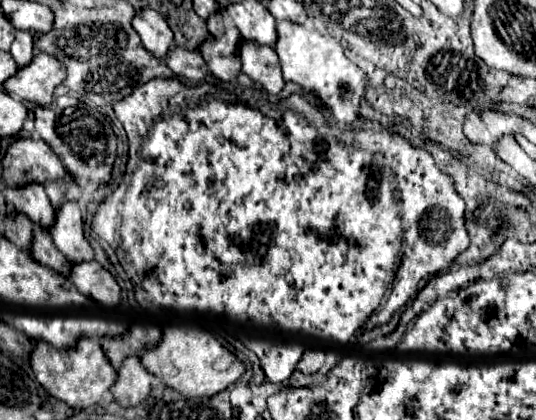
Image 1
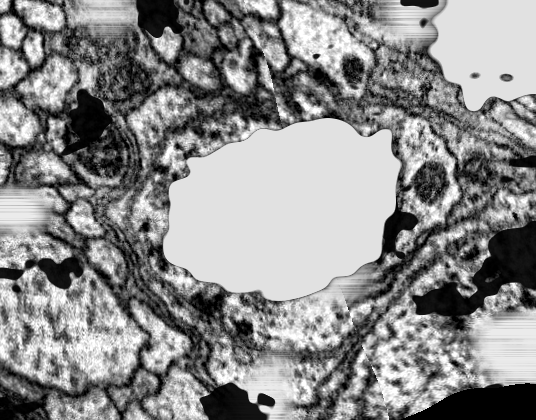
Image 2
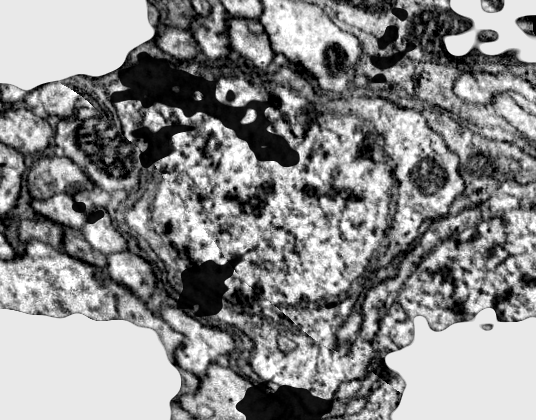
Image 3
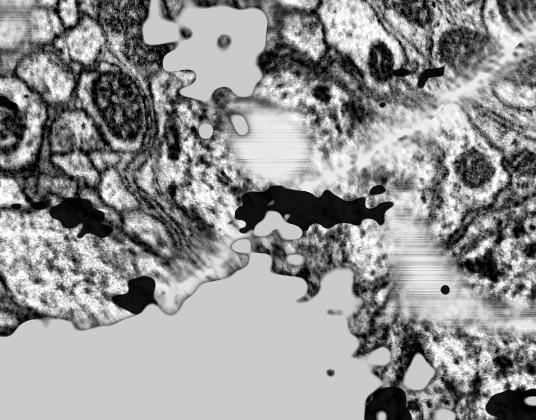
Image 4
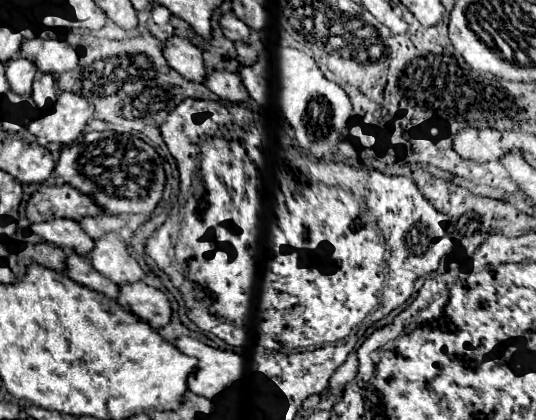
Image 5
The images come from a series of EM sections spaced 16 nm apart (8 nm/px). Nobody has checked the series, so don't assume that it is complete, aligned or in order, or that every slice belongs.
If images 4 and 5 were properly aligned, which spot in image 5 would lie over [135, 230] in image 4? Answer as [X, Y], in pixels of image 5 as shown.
[131, 302]

